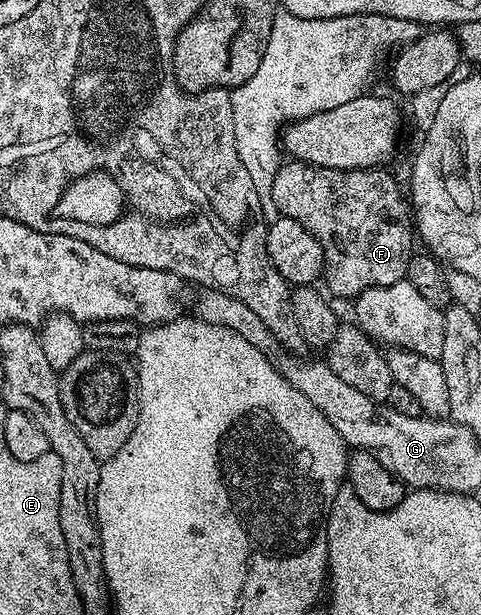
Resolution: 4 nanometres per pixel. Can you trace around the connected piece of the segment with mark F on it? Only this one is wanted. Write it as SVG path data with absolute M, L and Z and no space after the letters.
M290 160L276 172L276 180L272 180L272 200L279 215L304 224L304 228L308 228L308 232L320 240L326 261L324 283L338 298L354 300L373 286L387 286L403 281L408 260L416 252L416 225L407 195L403 187L402 190L398 187L397 180L386 172L382 168L333 170Z

